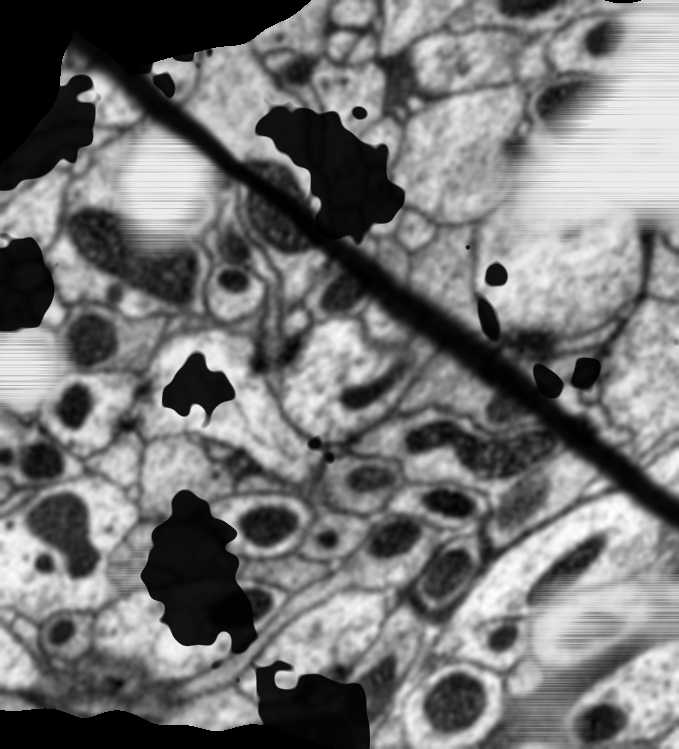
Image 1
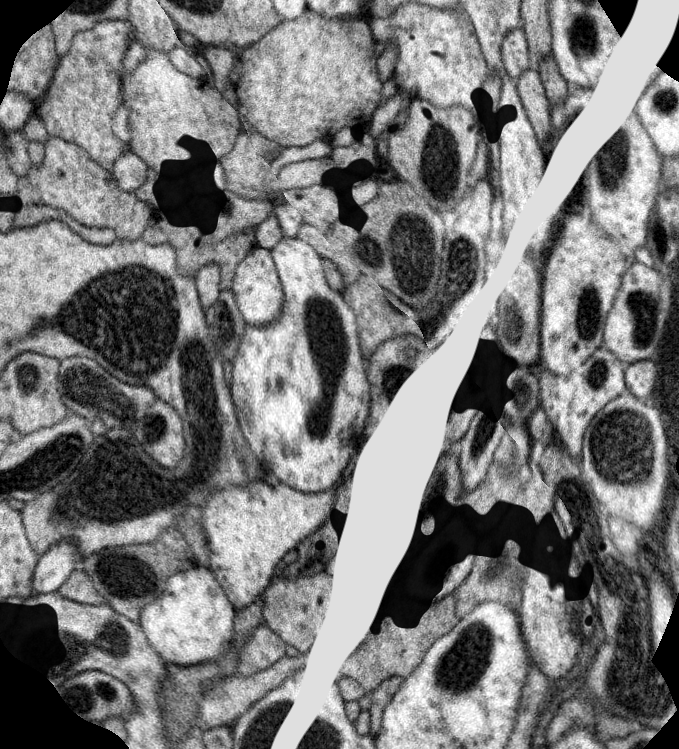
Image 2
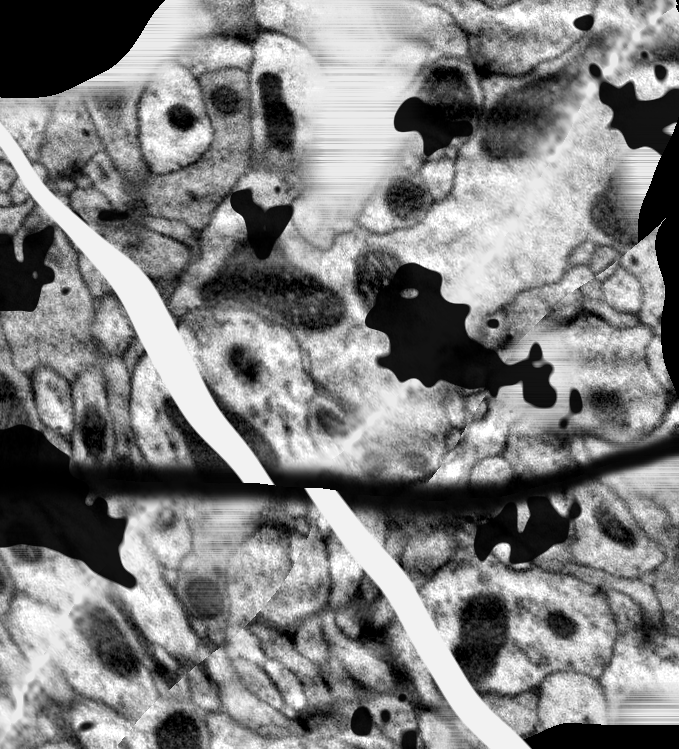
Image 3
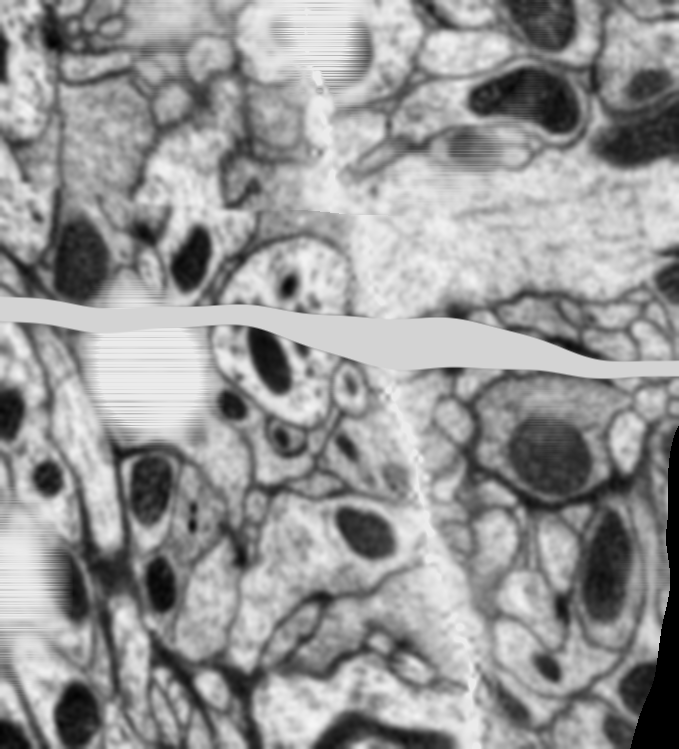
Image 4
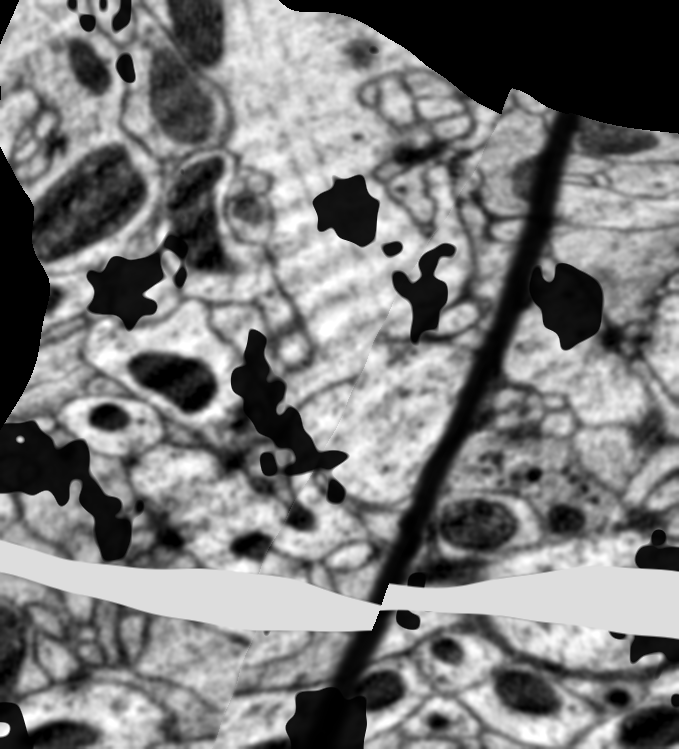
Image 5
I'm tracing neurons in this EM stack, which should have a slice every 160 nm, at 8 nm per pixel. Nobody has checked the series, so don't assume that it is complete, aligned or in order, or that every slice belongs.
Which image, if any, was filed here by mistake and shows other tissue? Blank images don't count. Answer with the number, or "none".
none

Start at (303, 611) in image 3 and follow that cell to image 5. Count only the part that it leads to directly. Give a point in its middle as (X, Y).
(610, 454)

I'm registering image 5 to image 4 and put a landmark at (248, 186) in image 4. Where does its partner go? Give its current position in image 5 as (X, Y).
(249, 467)

